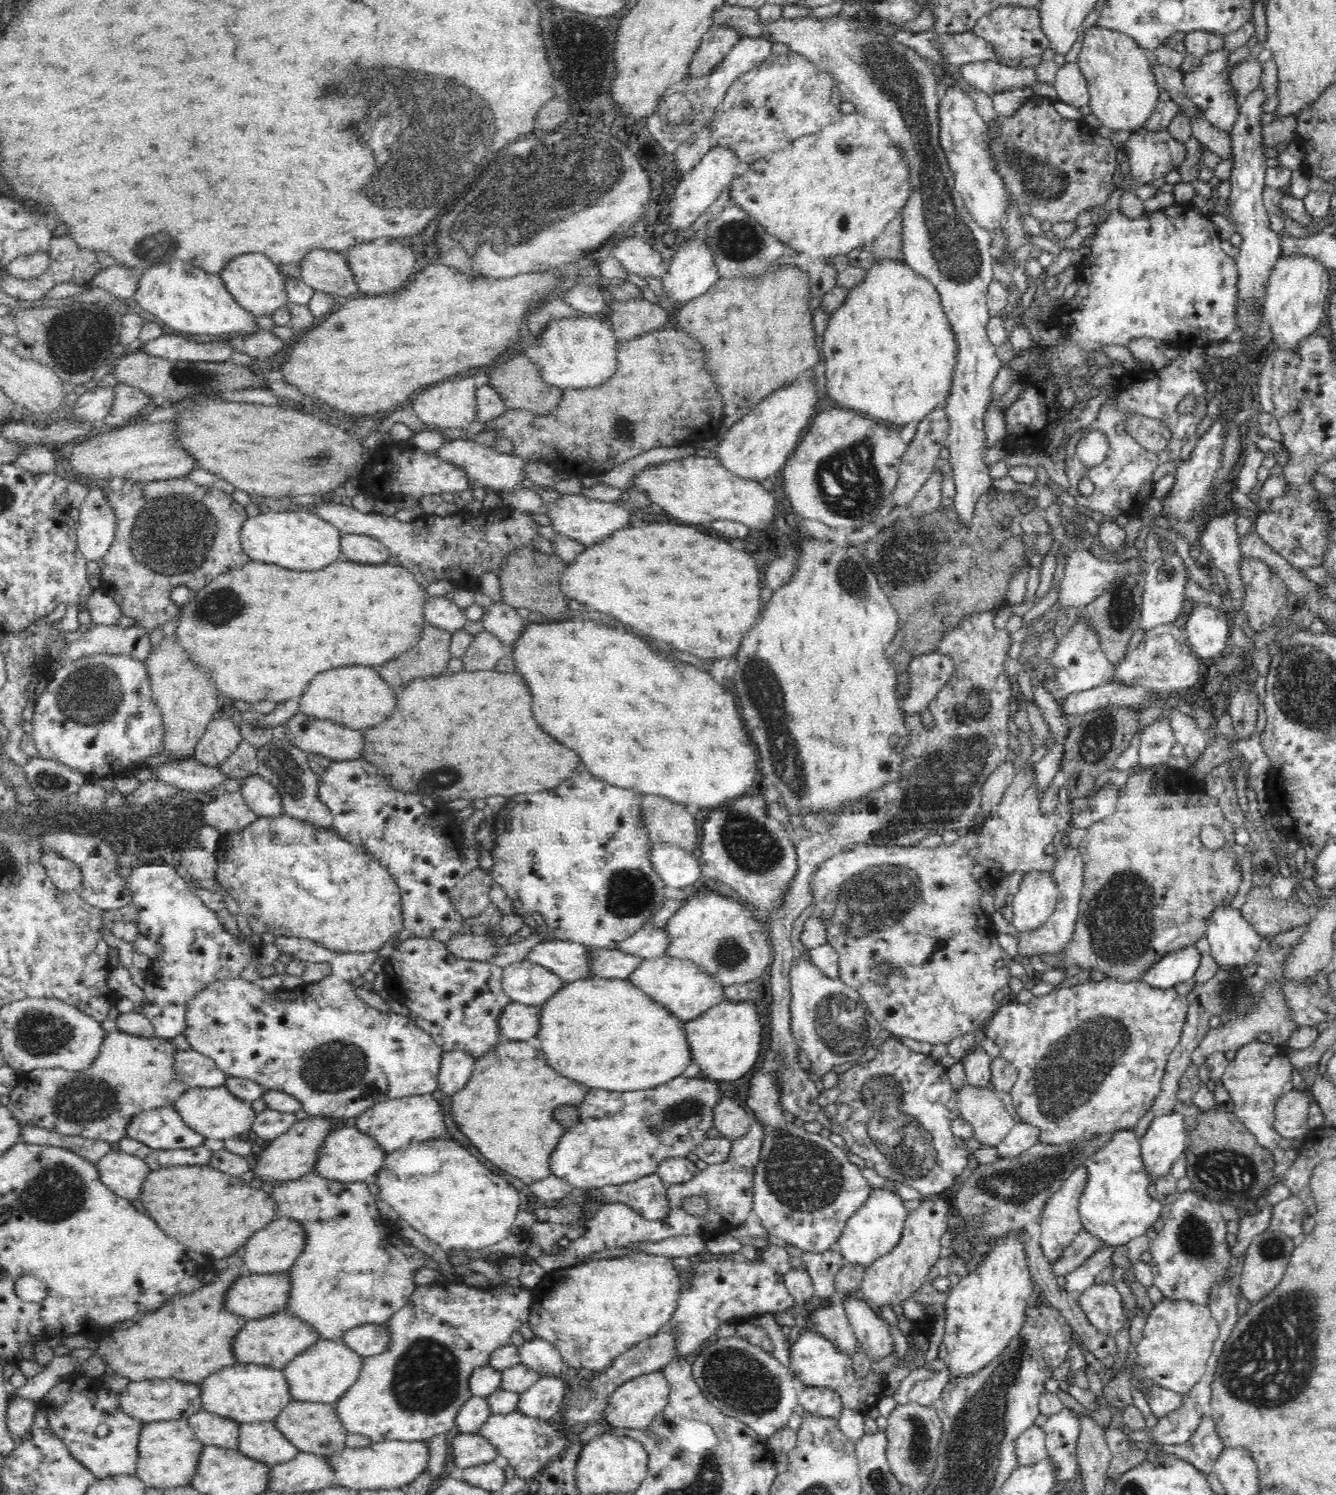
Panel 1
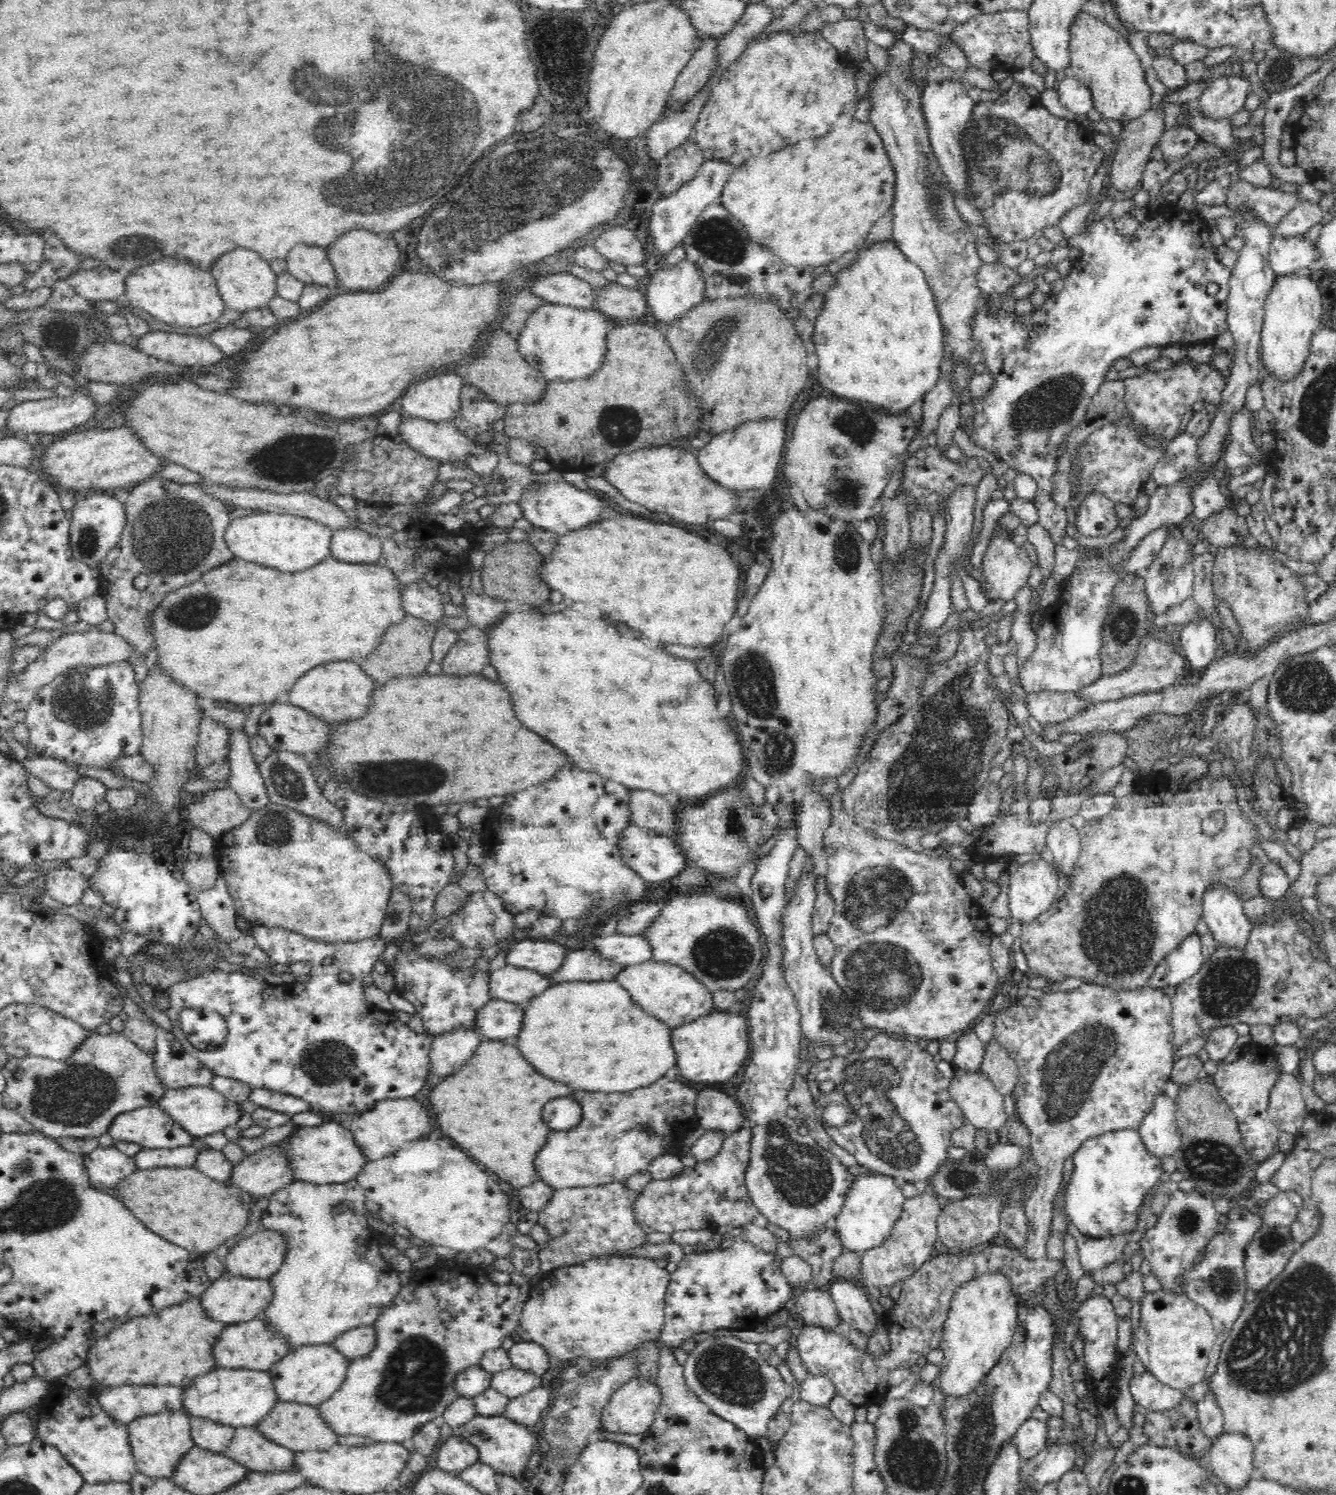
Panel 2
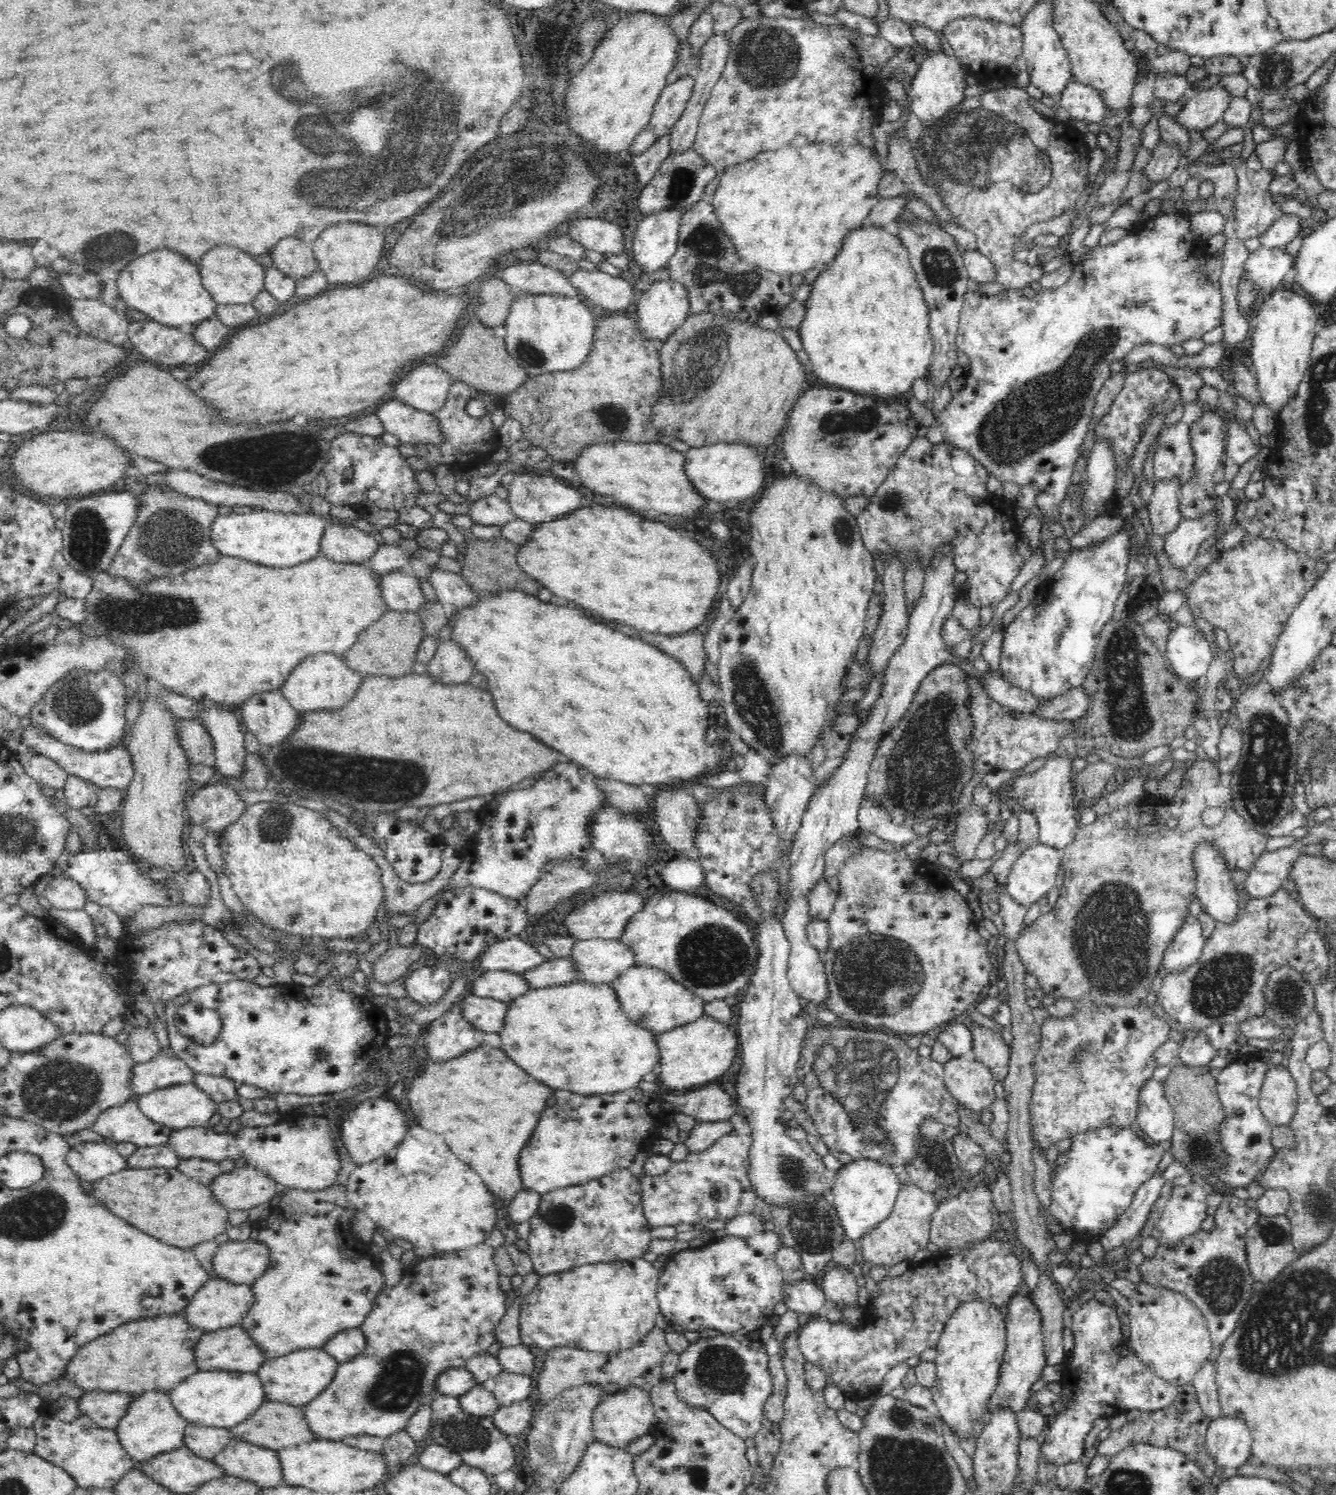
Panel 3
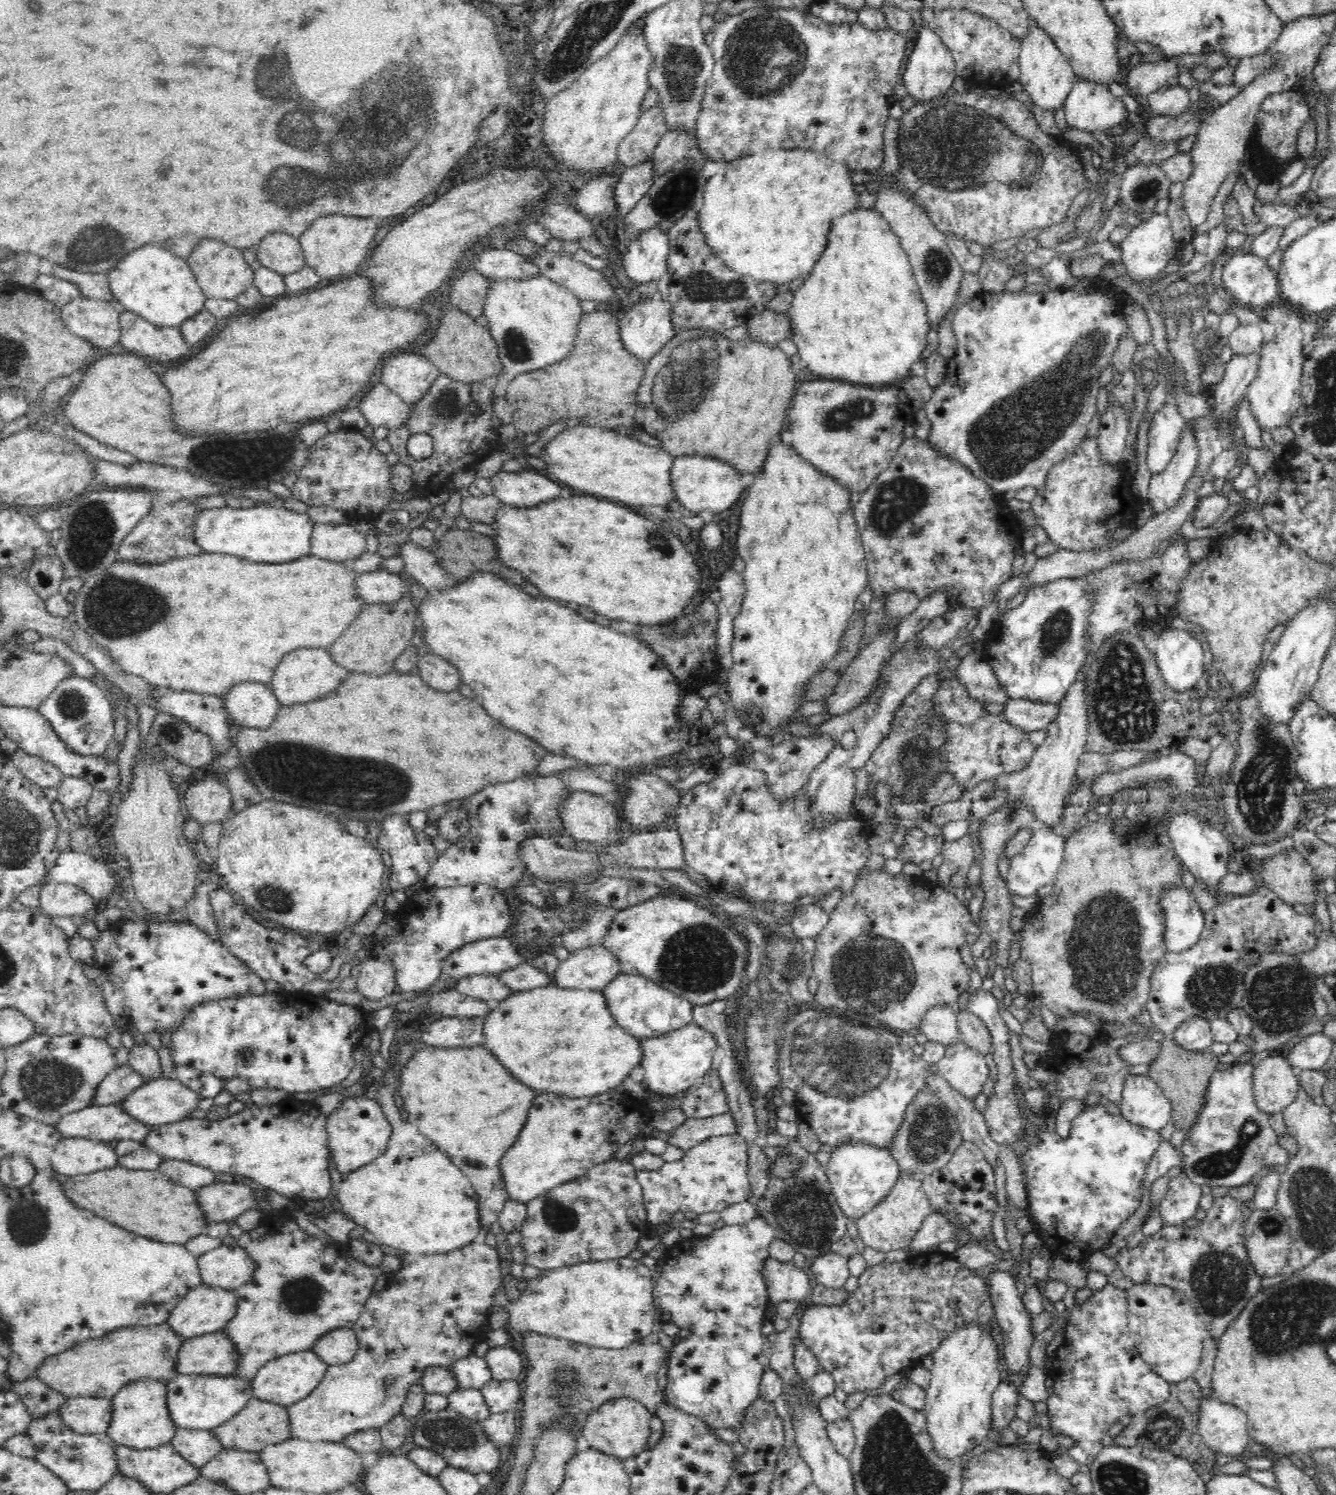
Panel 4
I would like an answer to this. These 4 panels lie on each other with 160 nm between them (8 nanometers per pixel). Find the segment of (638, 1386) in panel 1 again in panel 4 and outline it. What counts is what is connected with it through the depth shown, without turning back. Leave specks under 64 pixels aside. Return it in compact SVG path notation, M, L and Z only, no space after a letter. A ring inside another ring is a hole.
M620 1397L605 1402L594 1409L584 1419L583 1436L589 1442L590 1447L604 1451L609 1455L624 1460L640 1451L648 1448L648 1440L651 1435L650 1420L655 1413L648 1410L646 1405L632 1397Z

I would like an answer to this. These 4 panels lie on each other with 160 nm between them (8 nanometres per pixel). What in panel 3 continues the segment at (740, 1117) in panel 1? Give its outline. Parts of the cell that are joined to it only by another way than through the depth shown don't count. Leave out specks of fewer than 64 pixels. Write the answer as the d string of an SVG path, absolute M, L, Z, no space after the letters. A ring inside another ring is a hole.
M709 1084L683 1096L667 1095L662 1107L672 1115L684 1113L694 1116L699 1122L724 1122L739 1114L729 1100L729 1095L722 1088Z

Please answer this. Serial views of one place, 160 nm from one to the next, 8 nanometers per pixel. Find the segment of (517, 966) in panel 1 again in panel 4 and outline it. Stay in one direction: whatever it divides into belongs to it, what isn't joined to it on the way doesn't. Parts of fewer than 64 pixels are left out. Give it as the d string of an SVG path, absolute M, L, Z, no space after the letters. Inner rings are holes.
M479 974L458 979L455 989L466 996L494 1004L515 993L497 974Z

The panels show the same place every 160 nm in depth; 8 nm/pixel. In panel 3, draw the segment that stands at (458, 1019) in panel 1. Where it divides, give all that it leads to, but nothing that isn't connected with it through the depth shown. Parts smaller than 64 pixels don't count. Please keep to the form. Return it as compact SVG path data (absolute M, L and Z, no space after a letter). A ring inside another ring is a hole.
M438 966L414 970L404 982L407 995L420 1006L438 1004L452 986L452 973Z

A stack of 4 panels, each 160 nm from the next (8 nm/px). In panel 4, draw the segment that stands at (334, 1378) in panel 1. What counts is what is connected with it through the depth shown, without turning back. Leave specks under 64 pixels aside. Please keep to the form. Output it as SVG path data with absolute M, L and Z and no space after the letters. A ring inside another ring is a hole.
M312 1349L285 1354L284 1356L266 1362L258 1370L251 1380L252 1391L254 1391L254 1397L260 1400L278 1403L279 1405L288 1407L290 1404L296 1404L302 1398L310 1396L318 1384L322 1382L326 1370L328 1370L328 1365Z

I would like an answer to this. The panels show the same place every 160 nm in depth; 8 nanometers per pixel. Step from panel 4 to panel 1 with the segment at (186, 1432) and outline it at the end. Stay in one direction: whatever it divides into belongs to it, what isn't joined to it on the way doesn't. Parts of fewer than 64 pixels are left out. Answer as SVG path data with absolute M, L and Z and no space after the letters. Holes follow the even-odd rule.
M204 1408L193 1414L188 1421L195 1437L204 1446L238 1449L238 1438L240 1438L240 1423L238 1421Z

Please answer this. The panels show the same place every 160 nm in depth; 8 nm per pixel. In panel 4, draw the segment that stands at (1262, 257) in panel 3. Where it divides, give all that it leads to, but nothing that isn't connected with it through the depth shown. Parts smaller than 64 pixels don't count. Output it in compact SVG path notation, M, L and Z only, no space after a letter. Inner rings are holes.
M1248 251L1230 257L1222 270L1221 280L1234 298L1240 299L1243 304L1256 311L1264 311L1279 299L1280 279L1278 279L1278 272L1270 268L1268 257L1262 258Z

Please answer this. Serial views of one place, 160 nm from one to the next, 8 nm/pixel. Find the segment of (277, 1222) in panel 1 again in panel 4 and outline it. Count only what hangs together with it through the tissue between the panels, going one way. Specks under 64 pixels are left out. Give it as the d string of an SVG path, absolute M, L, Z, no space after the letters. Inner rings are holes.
M238 1244L235 1247L222 1245L208 1250L198 1257L198 1265L204 1284L225 1290L237 1290L248 1284L258 1268L246 1247Z

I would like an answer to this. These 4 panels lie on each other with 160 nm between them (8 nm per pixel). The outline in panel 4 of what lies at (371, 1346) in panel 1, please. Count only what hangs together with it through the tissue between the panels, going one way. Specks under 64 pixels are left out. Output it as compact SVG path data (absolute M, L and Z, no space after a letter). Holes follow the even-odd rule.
M351 1326L331 1330L312 1346L312 1350L329 1366L350 1362L359 1348L358 1337Z

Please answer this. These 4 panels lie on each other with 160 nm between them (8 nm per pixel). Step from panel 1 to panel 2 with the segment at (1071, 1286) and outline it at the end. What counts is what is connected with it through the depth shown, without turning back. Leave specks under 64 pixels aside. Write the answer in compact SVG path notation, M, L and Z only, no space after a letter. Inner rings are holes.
M1070 1220L1068 1233L1077 1241L1079 1259L1085 1274L1090 1272L1098 1272L1102 1268L1106 1268L1108 1264L1116 1262L1118 1257L1123 1254L1124 1246L1132 1238L1132 1234L1118 1234L1118 1236L1110 1236L1110 1238L1090 1238L1080 1234L1080 1231Z

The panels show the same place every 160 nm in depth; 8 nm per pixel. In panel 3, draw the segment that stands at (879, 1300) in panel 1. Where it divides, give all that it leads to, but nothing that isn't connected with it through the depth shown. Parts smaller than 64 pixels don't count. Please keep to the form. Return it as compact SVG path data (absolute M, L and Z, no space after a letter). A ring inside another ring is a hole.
M912 1183L901 1185L892 1214L878 1225L870 1235L864 1236L859 1243L860 1259L872 1264L873 1268L892 1268L900 1262L912 1262L916 1252L926 1250L930 1242L930 1230L933 1214L938 1208L936 1197L932 1193L924 1192L919 1186Z

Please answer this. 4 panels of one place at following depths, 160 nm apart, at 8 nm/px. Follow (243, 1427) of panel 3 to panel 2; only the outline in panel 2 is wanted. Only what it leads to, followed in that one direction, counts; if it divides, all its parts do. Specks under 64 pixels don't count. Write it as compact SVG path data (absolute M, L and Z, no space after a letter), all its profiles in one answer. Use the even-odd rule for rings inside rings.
M279 1400L272 1410L258 1424L262 1433L272 1441L297 1452L328 1450L339 1443L339 1434L326 1423L318 1405L305 1405Z

